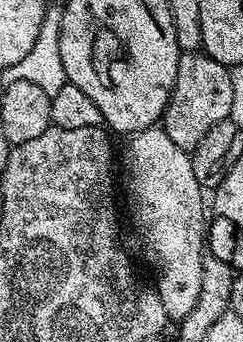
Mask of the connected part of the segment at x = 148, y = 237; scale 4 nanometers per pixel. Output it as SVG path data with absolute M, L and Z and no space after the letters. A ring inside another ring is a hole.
M162 127L143 129L127 145L127 205L131 208L131 229L139 236L143 257L155 272L153 288L159 293L168 318L178 323L197 303L201 291L201 263L205 252L205 191L193 175L191 153L177 147Z

